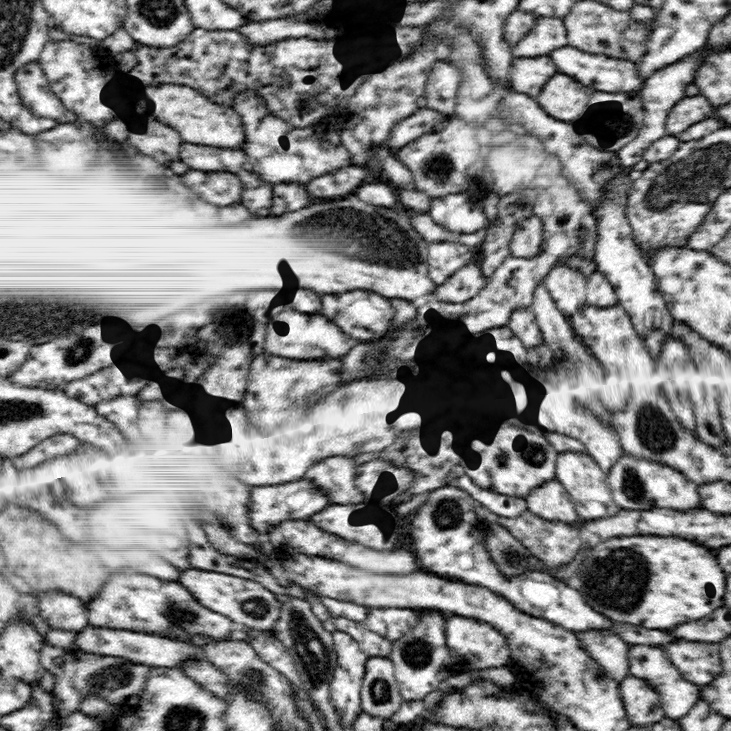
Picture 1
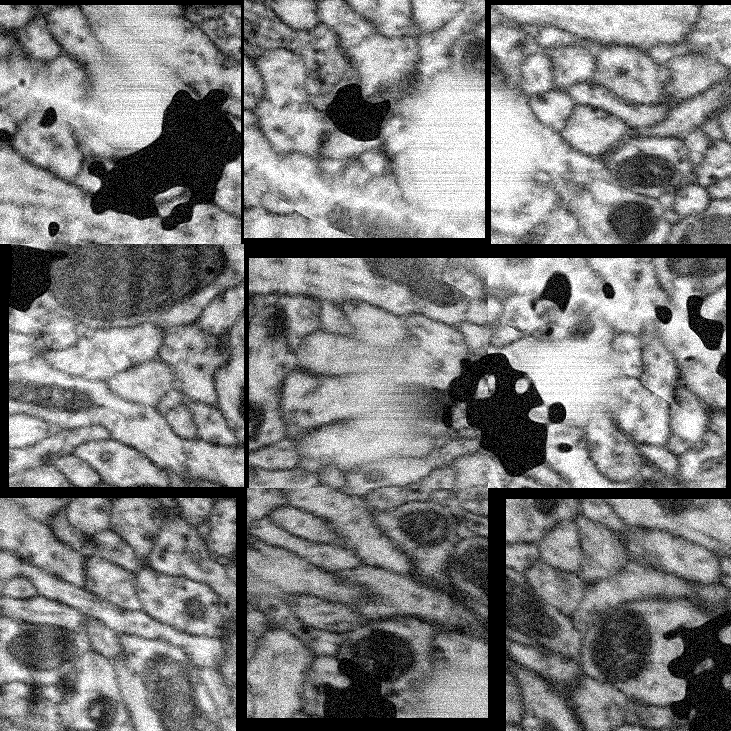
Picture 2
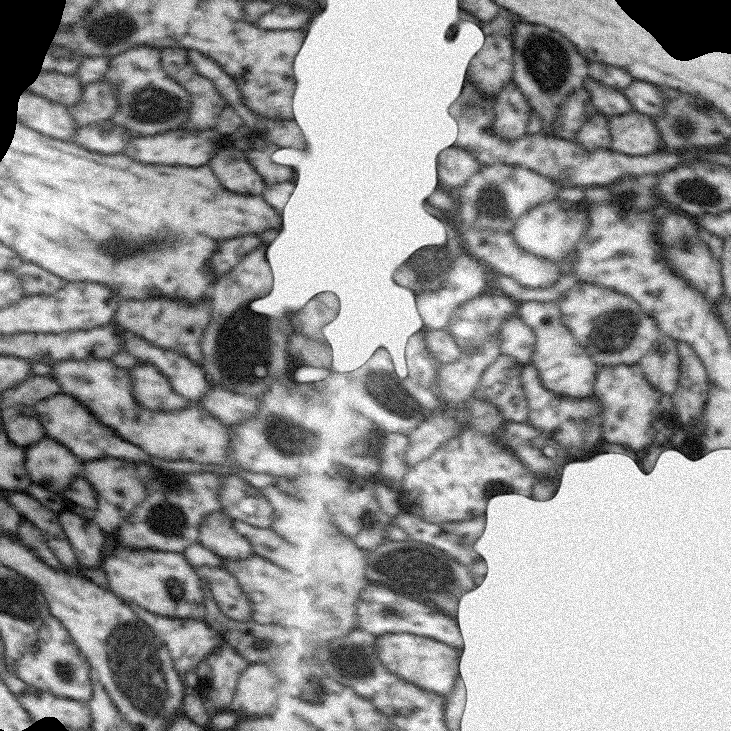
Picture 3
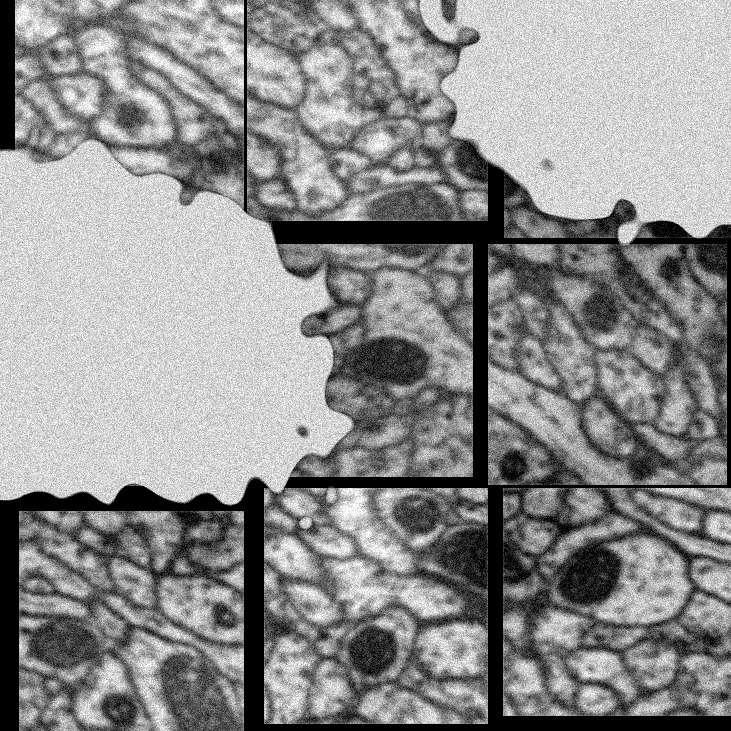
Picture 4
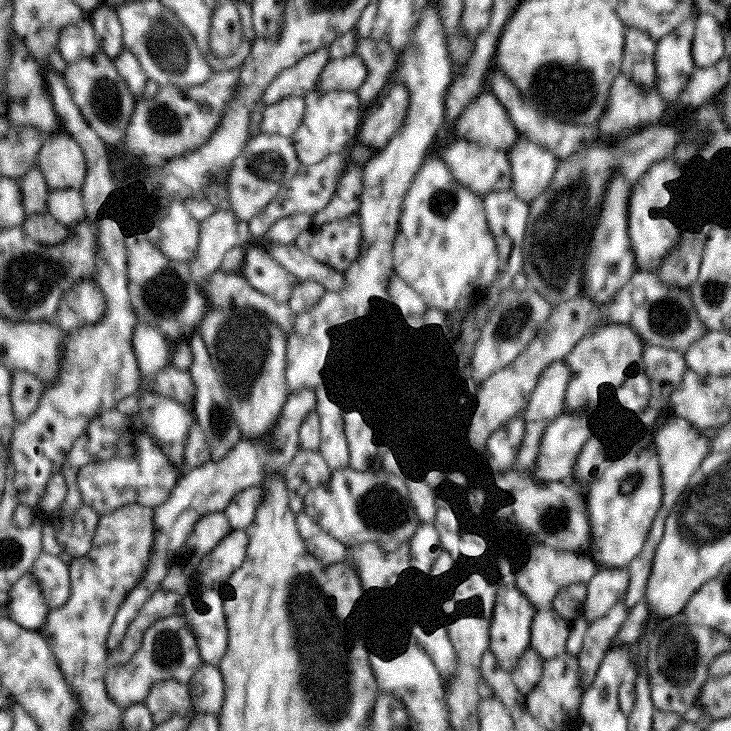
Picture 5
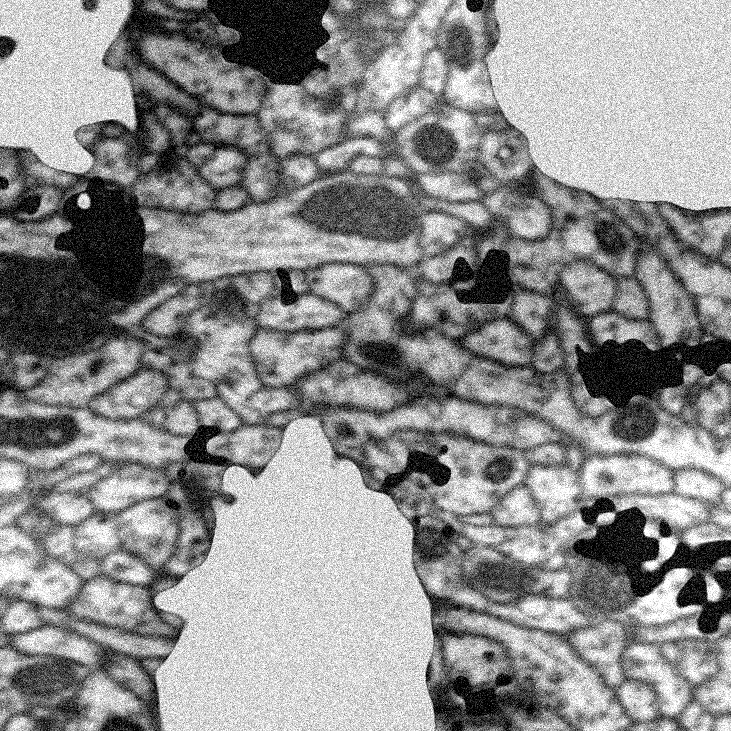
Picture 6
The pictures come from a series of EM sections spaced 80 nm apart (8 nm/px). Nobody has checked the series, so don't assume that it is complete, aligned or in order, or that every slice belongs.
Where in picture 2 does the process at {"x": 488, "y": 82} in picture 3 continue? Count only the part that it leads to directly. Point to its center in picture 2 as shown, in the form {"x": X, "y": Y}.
{"x": 435, "y": 0}

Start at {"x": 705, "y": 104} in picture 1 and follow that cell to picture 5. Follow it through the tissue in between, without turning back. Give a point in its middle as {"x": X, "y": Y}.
{"x": 77, "y": 40}

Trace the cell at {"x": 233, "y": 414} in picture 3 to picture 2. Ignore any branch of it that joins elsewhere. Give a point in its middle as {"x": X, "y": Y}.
{"x": 282, "y": 456}

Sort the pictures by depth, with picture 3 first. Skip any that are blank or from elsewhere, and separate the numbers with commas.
3, 5, 4, 2, 6, 1

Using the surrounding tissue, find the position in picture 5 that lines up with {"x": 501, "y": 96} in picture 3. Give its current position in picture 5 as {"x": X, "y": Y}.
{"x": 76, "y": 325}

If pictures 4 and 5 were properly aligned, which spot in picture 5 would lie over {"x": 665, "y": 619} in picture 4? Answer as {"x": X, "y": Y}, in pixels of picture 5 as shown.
{"x": 610, "y": 3}

